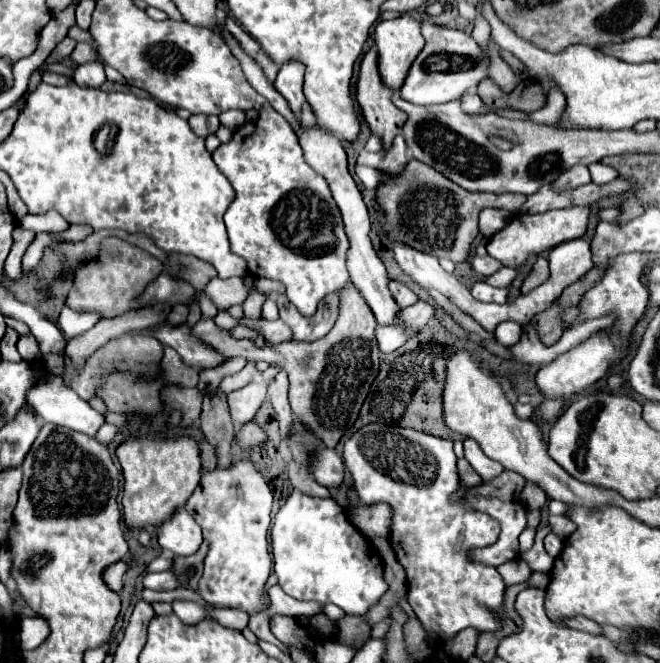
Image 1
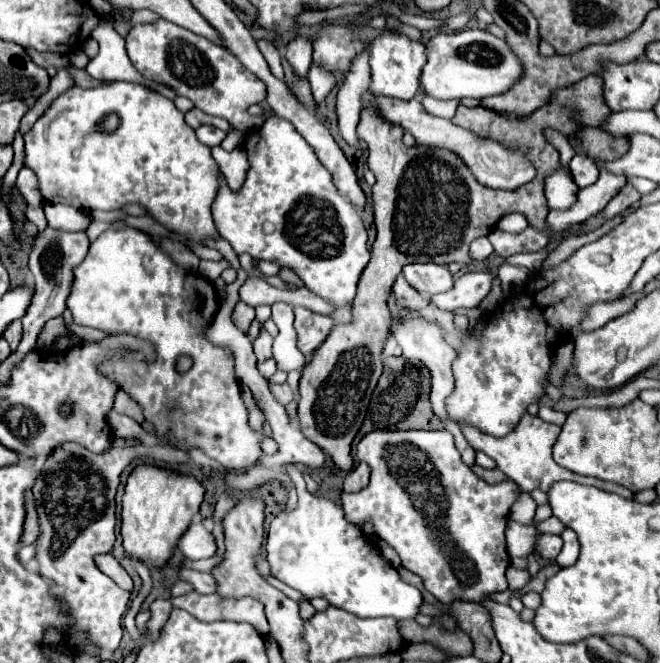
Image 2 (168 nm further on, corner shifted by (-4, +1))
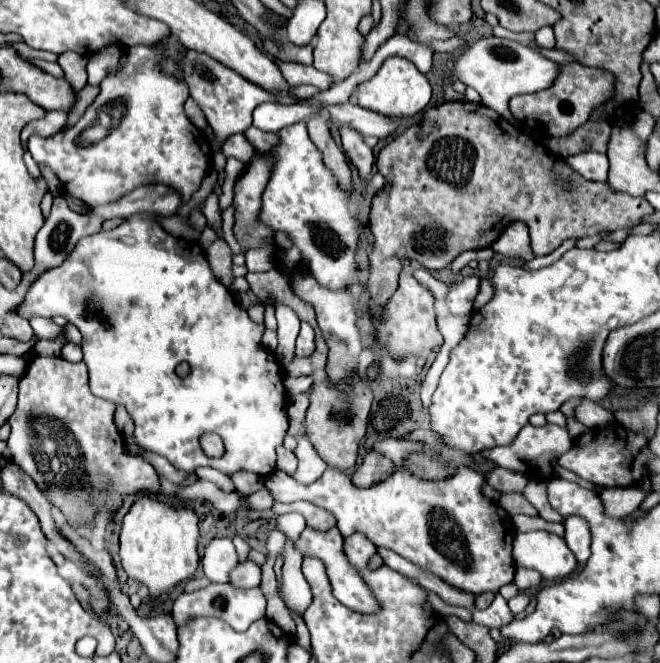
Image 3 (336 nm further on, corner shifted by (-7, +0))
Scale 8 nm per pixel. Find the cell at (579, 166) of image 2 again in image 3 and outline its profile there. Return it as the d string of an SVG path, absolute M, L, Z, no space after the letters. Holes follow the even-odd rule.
M581 152L581 154L569 156L567 162L575 172L579 172L587 180L593 180L593 182L605 182L607 180L609 162L607 162L605 154Z

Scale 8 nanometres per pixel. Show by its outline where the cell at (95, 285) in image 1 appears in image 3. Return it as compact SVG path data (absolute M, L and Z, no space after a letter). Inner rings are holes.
M135 214L135 216L127 218L123 224L119 224L119 228L113 228L107 232L103 230L103 232L97 232L97 234L83 238L79 242L79 246L75 246L75 250L69 254L69 258L61 266L47 270L31 284L23 302L15 308L15 314L19 314L21 318L27 318L27 320L35 318L35 316L43 316L43 318L63 316L79 328L79 332L83 334L83 362L89 368L91 392L99 398L107 398L115 404L127 406L127 412L135 420L135 438L145 450L165 456L175 468L181 468L187 472L193 472L197 466L213 466L225 474L231 474L237 470L249 470L259 476L267 476L275 470L275 448L283 442L283 438L287 434L287 426L289 426L287 424L287 410L285 410L287 408L287 392L283 388L283 370L281 370L279 362L275 360L275 356L261 346L261 334L263 334L265 326L255 324L247 316L247 310L243 310L235 302L233 294L213 276L213 272L205 260L205 254L197 242L193 242L193 250L191 250L191 244L183 246L181 240L163 232L161 226L149 214ZM183 360L191 364L191 376L187 376L187 378L179 378L175 374L175 366ZM201 432L217 432L223 438L225 454L221 458L207 458L203 454L203 450L199 448Z

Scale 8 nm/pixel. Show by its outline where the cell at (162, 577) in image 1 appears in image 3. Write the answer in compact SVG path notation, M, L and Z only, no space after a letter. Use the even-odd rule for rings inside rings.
M251 560L239 564L231 572L231 580L229 580L231 586L239 586L239 588L255 588L259 586L259 582L261 582L261 568Z

